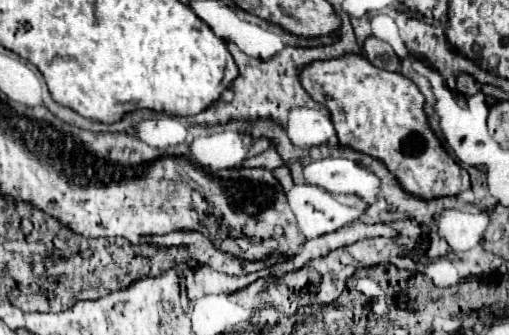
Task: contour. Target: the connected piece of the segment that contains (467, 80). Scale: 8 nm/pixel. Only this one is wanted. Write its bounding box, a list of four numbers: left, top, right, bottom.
[456,74,480,96]

